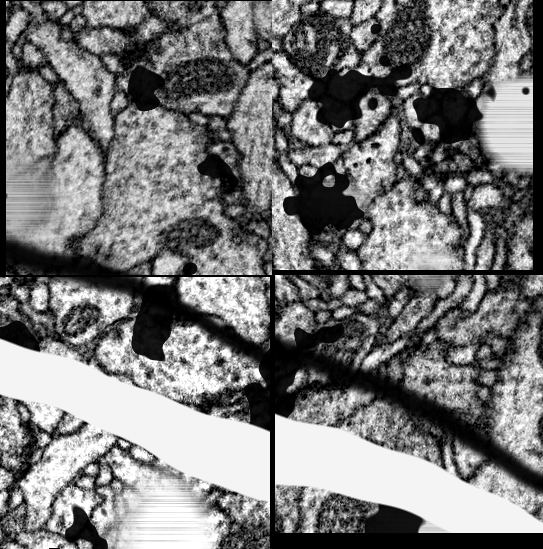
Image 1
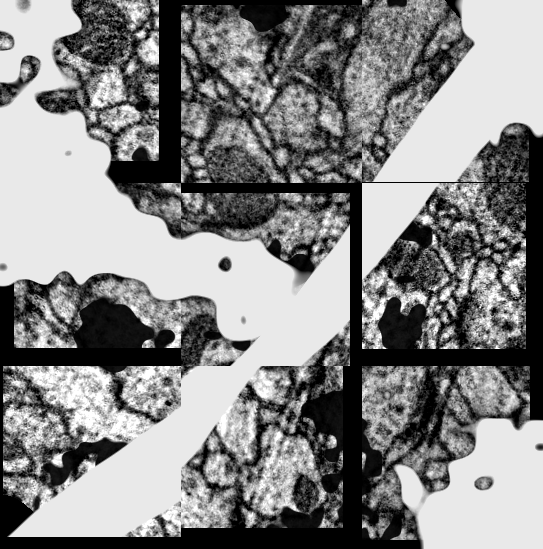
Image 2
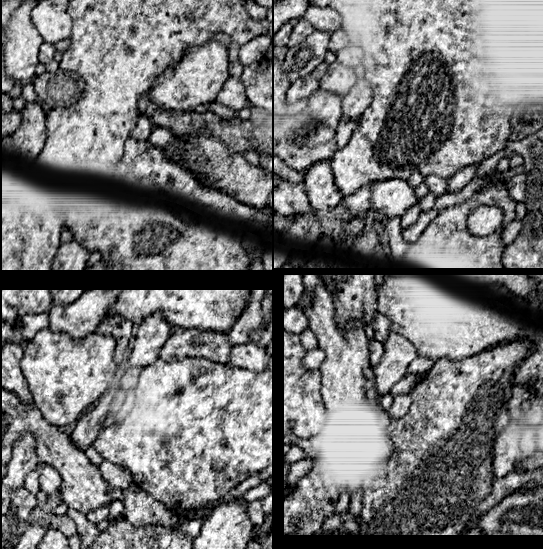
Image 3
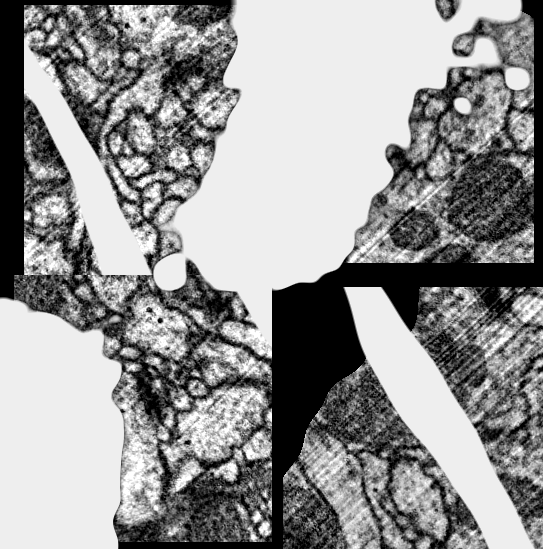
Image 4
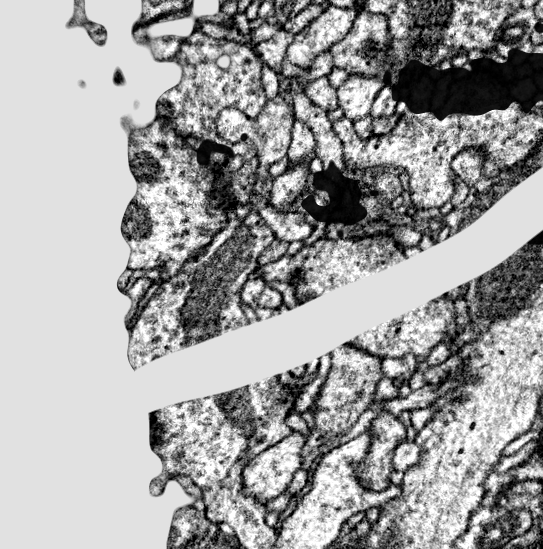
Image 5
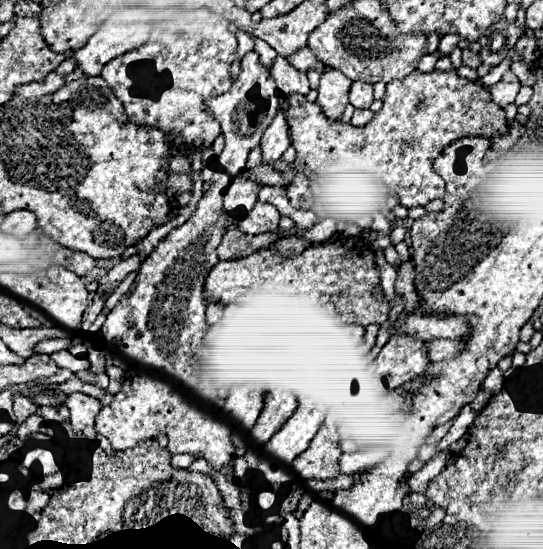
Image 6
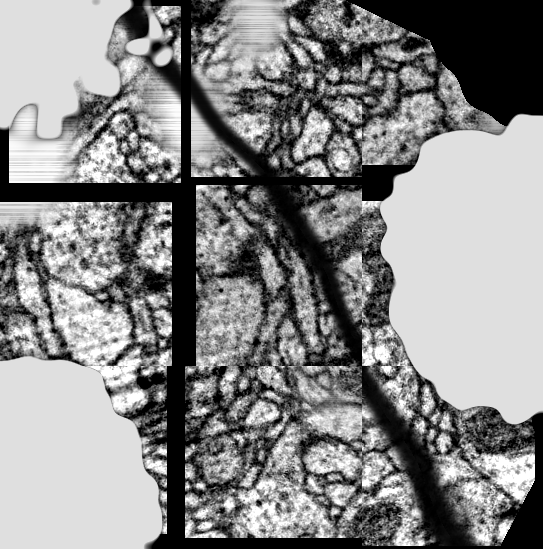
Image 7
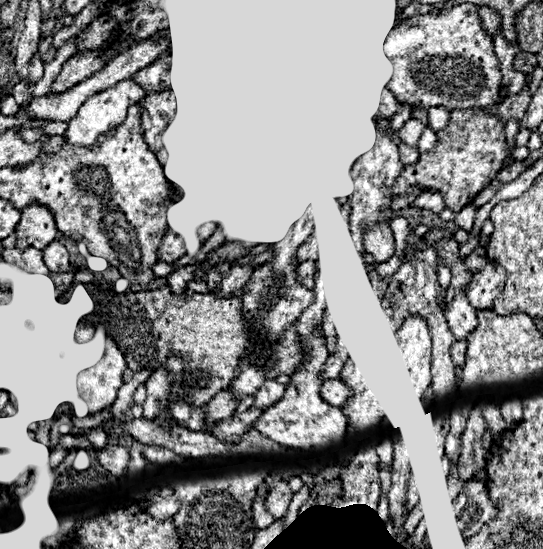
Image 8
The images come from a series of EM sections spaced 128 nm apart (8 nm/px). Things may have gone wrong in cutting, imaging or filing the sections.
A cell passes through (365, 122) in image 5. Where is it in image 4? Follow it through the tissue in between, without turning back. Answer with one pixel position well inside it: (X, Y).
(128, 194)

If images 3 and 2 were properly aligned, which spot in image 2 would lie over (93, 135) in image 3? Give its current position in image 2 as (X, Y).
(37, 333)

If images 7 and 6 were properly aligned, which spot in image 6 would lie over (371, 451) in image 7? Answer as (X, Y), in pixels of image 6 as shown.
(303, 73)

